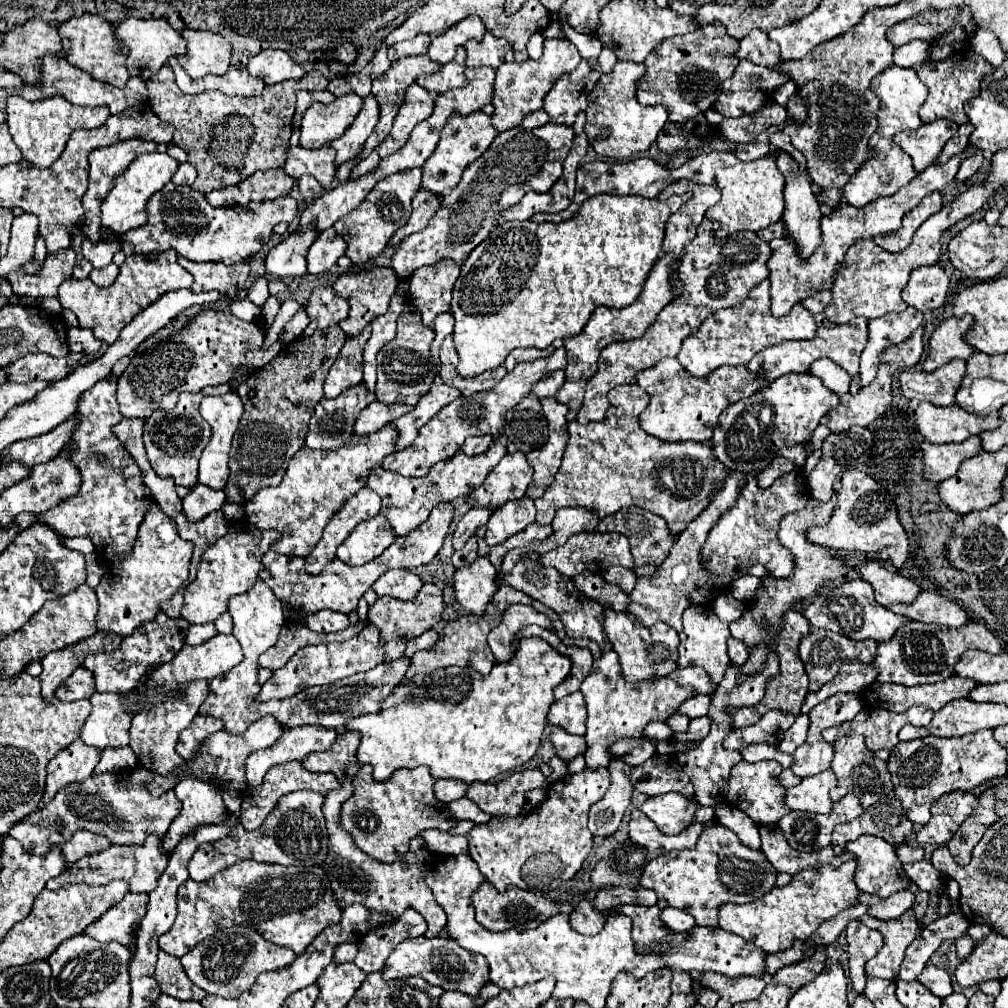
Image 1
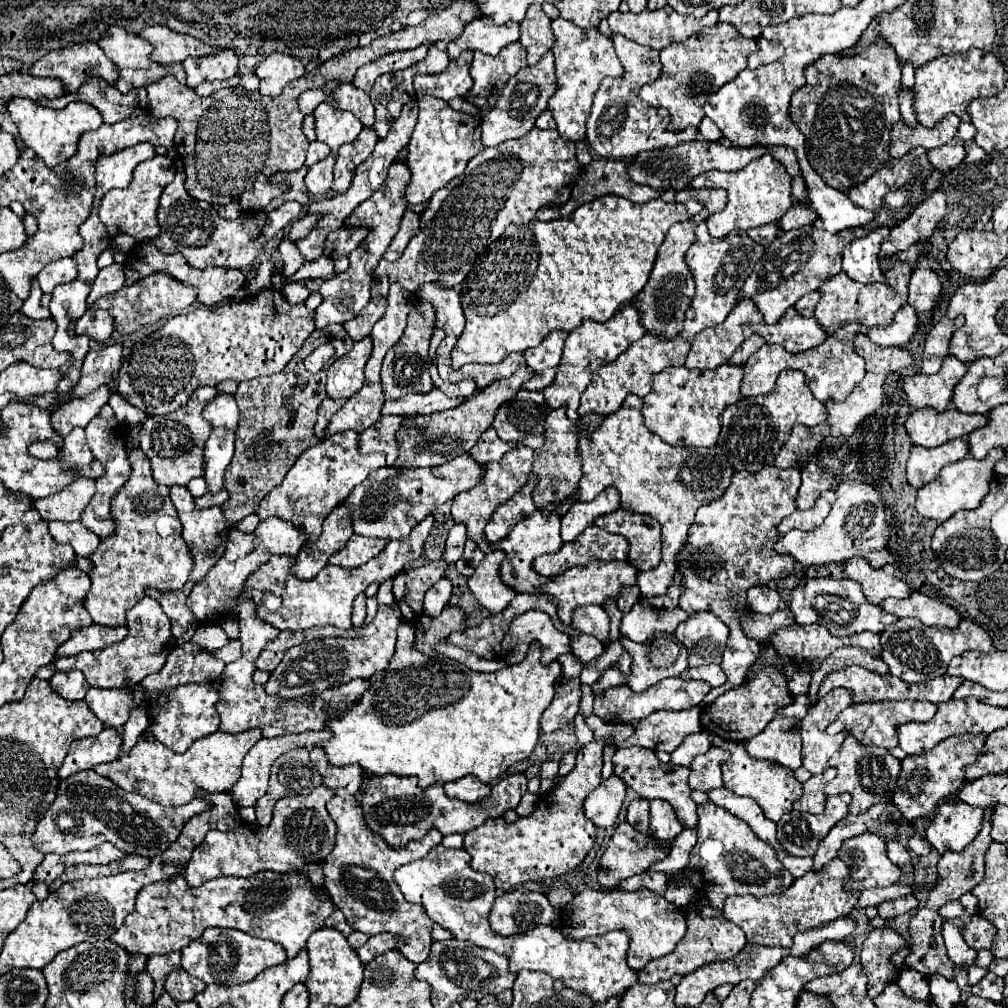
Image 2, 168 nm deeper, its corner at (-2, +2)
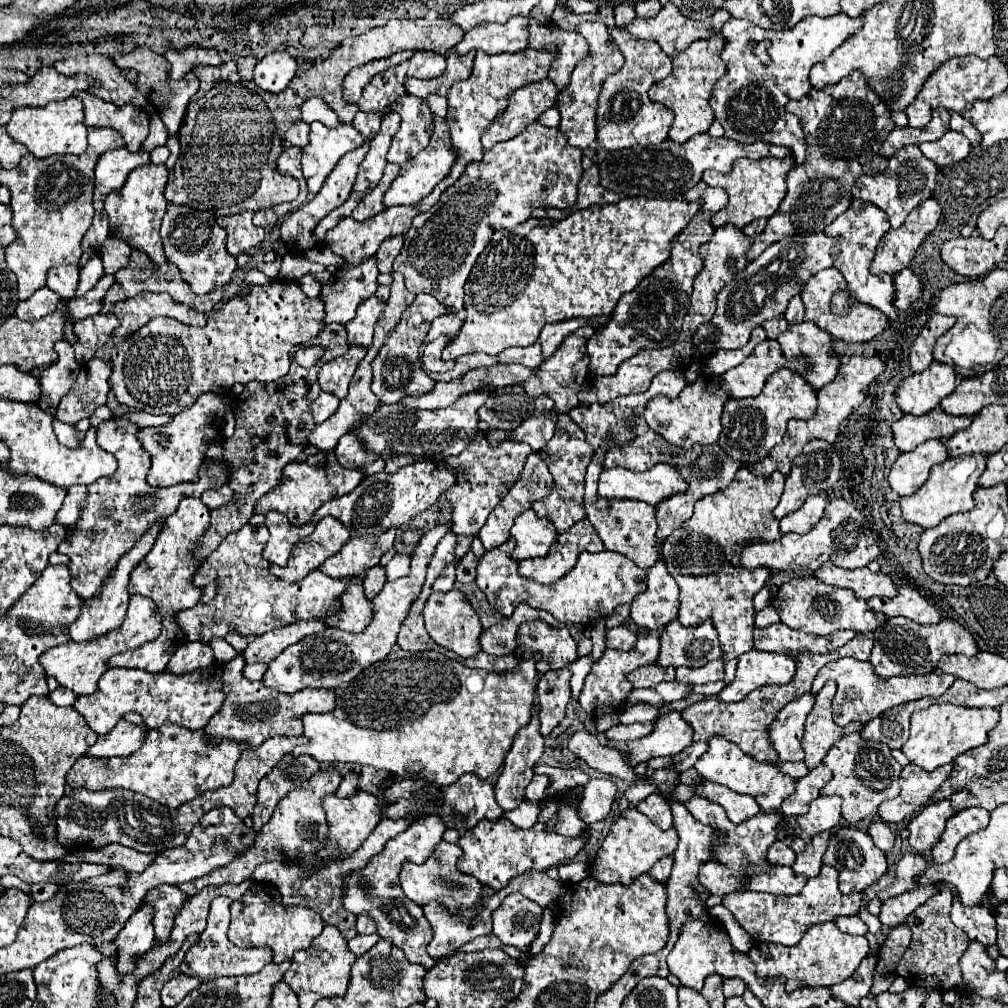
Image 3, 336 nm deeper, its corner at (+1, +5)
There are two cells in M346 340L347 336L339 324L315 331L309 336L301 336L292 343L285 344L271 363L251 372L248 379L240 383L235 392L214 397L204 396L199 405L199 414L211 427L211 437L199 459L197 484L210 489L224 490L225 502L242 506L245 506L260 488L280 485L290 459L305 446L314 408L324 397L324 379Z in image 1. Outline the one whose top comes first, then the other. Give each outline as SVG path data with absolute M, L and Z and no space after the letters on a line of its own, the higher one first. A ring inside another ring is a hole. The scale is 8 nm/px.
M339 324L315 331L309 336L301 336L292 343L285 344L271 363L251 372L248 379L238 385L235 392L242 400L244 412L230 449L228 463L230 474L228 482L224 486L225 502L245 506L245 503L250 501L260 488L280 485L290 459L305 446L306 434L308 434L314 408L324 397L324 379L338 358L346 340L347 336Z
M234 391L224 395L215 395L214 397L204 396L201 400L199 414L211 427L211 437L208 445L202 450L202 456L199 459L197 484L204 485L210 489L224 490L230 474L228 467L230 449L243 412L242 400Z

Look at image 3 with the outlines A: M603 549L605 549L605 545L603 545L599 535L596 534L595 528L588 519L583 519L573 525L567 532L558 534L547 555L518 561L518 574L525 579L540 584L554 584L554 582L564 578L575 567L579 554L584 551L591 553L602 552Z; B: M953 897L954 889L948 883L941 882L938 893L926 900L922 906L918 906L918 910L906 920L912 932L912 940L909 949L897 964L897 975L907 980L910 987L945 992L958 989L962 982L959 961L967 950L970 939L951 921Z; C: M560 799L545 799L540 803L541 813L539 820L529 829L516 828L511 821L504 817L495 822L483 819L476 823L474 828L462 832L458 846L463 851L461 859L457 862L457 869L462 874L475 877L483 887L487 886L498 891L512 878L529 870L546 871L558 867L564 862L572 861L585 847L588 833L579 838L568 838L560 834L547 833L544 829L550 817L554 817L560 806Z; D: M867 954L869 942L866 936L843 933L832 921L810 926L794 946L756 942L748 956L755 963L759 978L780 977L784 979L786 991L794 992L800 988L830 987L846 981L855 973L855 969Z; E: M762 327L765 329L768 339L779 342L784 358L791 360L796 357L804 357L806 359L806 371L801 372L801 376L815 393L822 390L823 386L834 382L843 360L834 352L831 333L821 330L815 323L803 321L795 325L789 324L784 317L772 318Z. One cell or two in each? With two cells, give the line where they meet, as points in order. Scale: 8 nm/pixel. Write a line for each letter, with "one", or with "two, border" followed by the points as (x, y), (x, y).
A: one
B: one
C: one
D: one
E: one

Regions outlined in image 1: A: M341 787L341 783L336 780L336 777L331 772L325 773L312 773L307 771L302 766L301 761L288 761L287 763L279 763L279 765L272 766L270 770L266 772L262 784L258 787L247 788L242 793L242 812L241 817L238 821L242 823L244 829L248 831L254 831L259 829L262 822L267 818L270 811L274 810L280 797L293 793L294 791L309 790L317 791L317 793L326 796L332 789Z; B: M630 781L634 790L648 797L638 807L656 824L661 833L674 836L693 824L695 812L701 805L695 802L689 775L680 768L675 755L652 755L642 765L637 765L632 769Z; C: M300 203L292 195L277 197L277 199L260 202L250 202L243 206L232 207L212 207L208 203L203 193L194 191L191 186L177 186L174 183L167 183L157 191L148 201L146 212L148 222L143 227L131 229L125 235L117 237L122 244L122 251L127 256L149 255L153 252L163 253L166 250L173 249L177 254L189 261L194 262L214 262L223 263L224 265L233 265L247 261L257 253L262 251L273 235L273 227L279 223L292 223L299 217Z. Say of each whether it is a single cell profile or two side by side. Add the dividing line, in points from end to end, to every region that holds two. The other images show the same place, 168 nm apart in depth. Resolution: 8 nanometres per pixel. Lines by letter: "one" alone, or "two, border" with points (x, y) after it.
A: one
B: two, border (648, 798), (663, 792), (674, 791), (694, 800)
C: one

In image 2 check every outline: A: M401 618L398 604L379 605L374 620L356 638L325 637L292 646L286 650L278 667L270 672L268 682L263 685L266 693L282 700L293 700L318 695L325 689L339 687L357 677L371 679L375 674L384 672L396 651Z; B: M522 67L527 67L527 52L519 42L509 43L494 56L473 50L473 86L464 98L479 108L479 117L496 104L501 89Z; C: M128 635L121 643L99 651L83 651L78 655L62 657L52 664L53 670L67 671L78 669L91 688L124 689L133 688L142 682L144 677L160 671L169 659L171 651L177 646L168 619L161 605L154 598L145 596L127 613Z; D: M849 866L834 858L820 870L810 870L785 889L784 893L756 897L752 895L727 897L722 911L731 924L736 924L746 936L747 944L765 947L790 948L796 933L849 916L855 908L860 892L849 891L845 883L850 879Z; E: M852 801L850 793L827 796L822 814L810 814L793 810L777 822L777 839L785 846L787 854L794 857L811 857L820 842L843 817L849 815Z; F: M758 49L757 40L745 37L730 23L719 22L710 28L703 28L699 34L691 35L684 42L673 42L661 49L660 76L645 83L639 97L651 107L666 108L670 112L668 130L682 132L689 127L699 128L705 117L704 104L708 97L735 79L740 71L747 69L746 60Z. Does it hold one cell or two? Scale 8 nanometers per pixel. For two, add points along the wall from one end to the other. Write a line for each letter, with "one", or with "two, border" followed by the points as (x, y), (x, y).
A: one
B: one
C: one
D: one
E: one
F: one

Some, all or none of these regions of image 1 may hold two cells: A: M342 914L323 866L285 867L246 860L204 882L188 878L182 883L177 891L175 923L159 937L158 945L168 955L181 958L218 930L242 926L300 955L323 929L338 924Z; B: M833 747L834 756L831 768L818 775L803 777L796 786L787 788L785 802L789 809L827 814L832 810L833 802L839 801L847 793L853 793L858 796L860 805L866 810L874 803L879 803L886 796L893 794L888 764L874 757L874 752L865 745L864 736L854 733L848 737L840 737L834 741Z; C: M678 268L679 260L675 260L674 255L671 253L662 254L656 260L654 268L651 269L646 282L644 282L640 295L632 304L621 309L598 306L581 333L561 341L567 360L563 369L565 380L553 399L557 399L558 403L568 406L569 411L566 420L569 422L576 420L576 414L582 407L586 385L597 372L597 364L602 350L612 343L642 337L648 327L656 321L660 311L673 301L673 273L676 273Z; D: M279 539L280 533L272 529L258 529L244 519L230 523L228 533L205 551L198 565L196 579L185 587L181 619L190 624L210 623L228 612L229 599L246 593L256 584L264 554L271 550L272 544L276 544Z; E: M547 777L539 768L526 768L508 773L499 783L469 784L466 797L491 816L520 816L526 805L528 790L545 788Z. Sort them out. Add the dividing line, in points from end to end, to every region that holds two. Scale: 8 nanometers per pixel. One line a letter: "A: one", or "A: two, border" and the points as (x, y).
A: one
B: two, border (831, 768), (830, 770), (835, 775), (836, 780), (836, 785), (828, 794), (832, 802)
C: one
D: one
E: one

